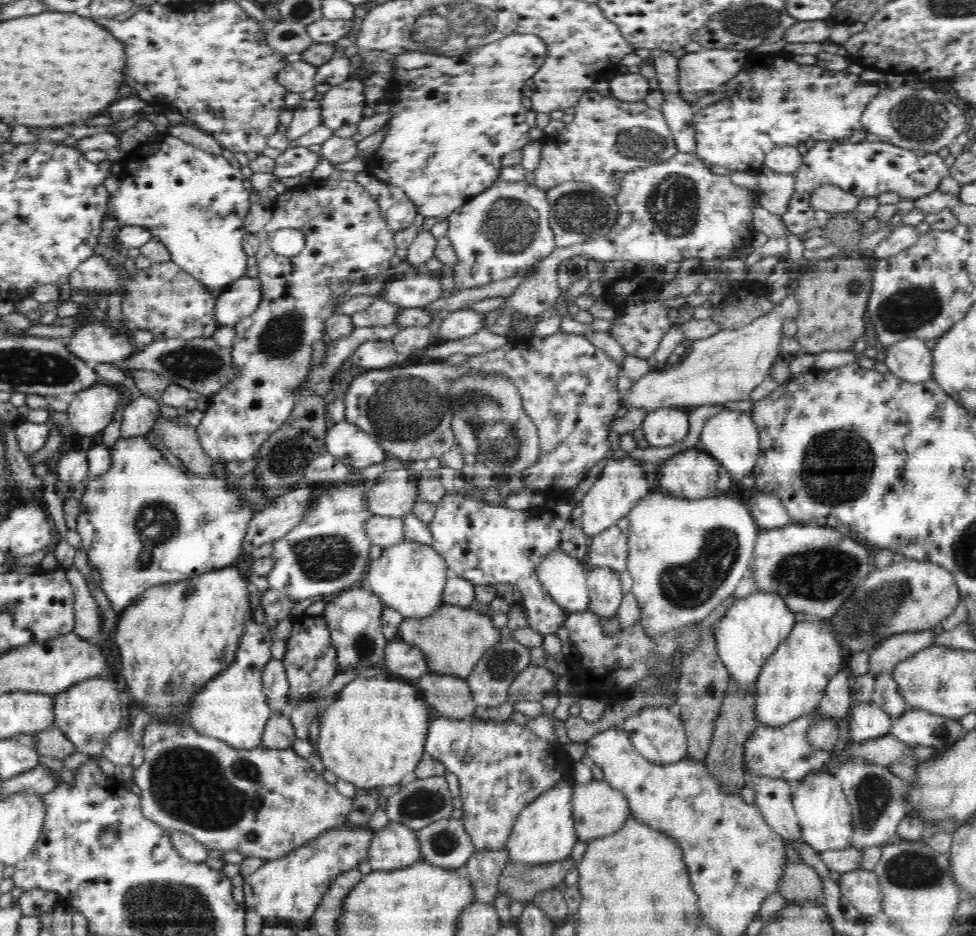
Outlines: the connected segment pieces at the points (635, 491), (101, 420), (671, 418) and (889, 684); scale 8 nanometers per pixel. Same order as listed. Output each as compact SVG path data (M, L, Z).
M616 455L607 461L601 476L597 478L592 487L581 500L582 531L590 538L599 535L603 530L616 525L620 518L643 499L651 489L651 484L645 474L645 468L627 455Z
M104 382L76 392L67 409L74 434L84 439L100 436L117 412L120 389Z
M678 407L648 411L642 421L642 430L649 446L670 446L684 440L688 434L689 415Z
M884 672L875 676L872 701L895 719L908 710L908 704L902 698L898 683L895 681L892 672Z

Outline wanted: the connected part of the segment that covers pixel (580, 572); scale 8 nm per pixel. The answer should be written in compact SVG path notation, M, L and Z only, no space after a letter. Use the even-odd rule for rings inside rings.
M554 551L539 564L537 577L560 608L570 613L588 610L586 570L578 559L562 551Z

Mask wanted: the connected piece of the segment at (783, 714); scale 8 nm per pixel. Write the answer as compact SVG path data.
M808 617L803 622L796 622L788 638L763 664L753 692L756 721L762 727L784 727L802 716L815 714L830 678L846 668L847 660L839 647L839 640L823 626L826 621Z

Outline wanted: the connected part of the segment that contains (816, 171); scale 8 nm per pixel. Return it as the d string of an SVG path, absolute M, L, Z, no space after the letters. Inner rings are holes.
M818 141L803 156L802 166L795 172L795 190L782 216L784 225L792 235L802 235L812 229L824 227L831 213L811 207L812 192L824 184L833 184L854 196L866 199L878 197L883 192L896 192L900 198L920 198L938 189L950 169L938 153L922 153L900 148L888 142L840 144L836 141Z

